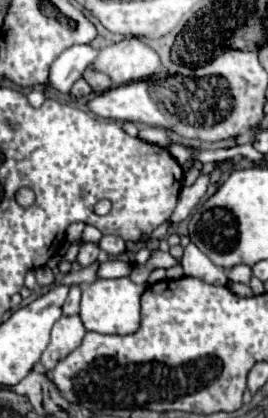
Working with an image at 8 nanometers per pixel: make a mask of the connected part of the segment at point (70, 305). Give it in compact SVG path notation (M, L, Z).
M70 286L70 294L68 294L68 298L66 298L64 306L62 306L62 314L64 314L64 316L74 316L74 314L78 314L80 294L82 294L80 286Z

